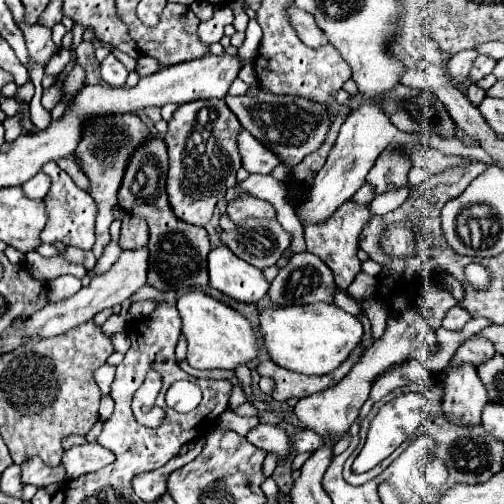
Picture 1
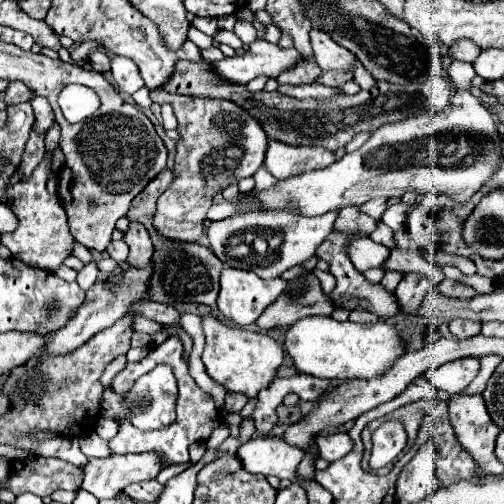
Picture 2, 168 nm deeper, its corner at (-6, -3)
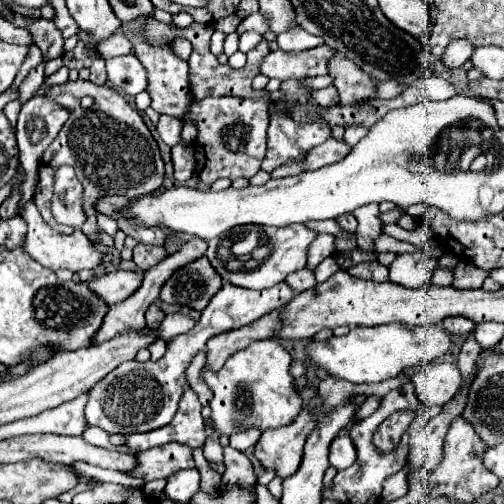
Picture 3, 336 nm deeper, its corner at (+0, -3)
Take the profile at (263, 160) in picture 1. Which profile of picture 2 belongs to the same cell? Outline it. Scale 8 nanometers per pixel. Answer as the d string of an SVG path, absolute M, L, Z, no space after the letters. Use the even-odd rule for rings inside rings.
M268 142L264 168L280 178L286 180L288 176L296 176L308 170L326 168L334 162L334 152L326 148L310 148L310 146L288 146L282 142Z

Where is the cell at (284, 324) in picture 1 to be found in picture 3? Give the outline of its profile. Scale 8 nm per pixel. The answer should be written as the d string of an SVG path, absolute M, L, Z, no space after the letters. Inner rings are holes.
M386 324L372 328L352 328L346 336L332 336L326 342L312 340L308 346L308 356L328 374L354 384L370 384L396 378L414 366L432 364L436 358L444 356L450 350L450 344L450 334L444 332L440 324L414 328L406 324Z

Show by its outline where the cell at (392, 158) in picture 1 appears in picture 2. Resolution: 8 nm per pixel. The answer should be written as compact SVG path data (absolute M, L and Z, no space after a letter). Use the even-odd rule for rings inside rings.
M396 196L396 198L376 198L376 200L368 200L366 204L362 204L362 212L366 212L368 216L372 216L372 218L376 218L376 220L380 220L382 218L382 214L386 212L386 208L390 208L392 204L396 204L396 202L400 202L400 198Z

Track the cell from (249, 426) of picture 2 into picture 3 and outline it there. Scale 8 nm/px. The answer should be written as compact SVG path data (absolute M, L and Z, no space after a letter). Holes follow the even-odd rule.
M232 446L224 448L224 462L226 462L226 472L222 476L220 490L226 492L228 488L252 488L256 486L256 476L252 470L252 462L244 452L232 450Z

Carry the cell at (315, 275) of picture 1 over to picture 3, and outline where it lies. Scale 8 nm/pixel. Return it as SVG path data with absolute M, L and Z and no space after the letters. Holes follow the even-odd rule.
M272 312L272 316L264 316L256 324L248 324L244 328L236 328L230 332L222 332L212 336L206 342L206 368L220 370L224 362L238 350L246 348L254 340L264 340L272 336L272 328L276 328L276 316L280 312Z

